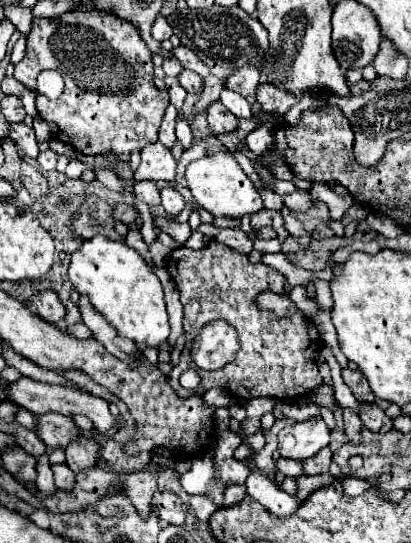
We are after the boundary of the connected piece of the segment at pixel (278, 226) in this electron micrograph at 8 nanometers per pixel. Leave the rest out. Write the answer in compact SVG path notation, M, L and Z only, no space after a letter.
M263 209L263 211L255 213L255 215L251 215L251 227L253 227L255 231L259 231L259 229L265 227L265 225L271 225L271 227L279 233L279 241L281 241L281 243L283 243L283 239L287 239L289 233L287 233L287 229L285 229L285 223L283 223L281 213Z

